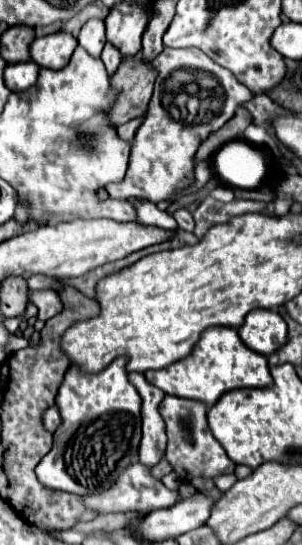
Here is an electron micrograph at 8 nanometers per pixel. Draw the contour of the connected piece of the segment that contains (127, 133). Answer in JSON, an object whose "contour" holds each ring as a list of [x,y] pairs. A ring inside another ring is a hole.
{"contour":[[[142,117],[132,119],[132,121],[124,123],[124,125],[120,125],[120,127],[118,127],[118,137],[126,139],[126,141],[132,141],[132,139],[134,139],[134,133],[136,133],[136,129],[138,129],[138,125],[140,125],[140,121],[142,121]]]}

